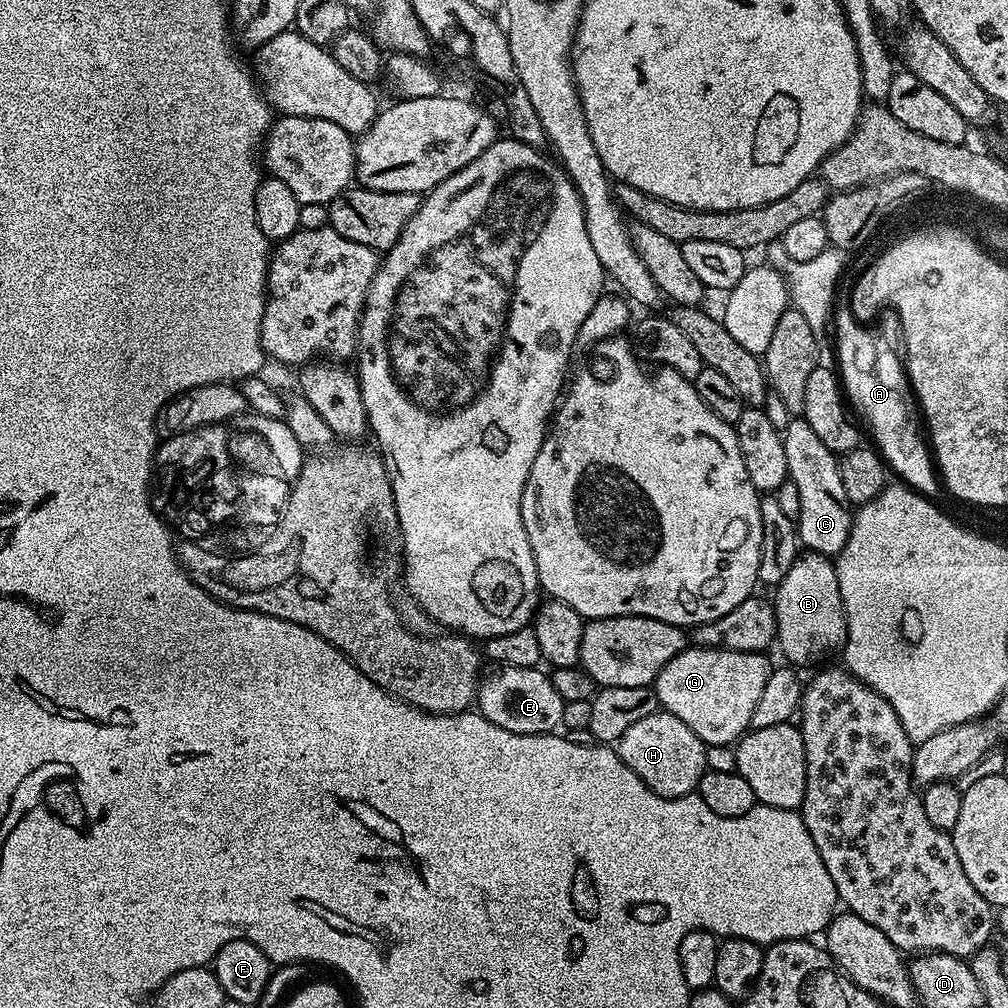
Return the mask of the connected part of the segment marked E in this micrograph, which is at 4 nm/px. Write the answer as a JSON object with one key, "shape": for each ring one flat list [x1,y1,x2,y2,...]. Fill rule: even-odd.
{"shape":[[505,666,496,670,481,679,475,703,480,715,502,730,523,736,552,734,563,725,565,702,558,690,554,690,552,677,547,671,540,672,539,667,520,669]]}

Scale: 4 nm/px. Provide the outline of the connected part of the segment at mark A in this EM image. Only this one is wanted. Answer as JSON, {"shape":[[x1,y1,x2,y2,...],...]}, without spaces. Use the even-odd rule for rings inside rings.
{"shape":[[846,286,837,289,836,304,832,335,836,338,836,354,840,366,838,374,851,407,854,410,856,408,866,420,875,440,873,443,885,460,885,465,895,475,897,473,897,477,913,491,929,498,936,497,942,486,931,449,923,431,912,428,908,416,912,407,912,391,900,353,903,339,900,316,891,310,883,311,875,328,866,328,868,326,857,320,851,310,851,289]]}

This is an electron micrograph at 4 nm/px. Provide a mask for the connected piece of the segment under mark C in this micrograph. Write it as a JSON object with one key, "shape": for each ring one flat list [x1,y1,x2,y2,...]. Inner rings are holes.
{"shape":[[792,418,782,435,786,446,788,479,796,485,801,498,796,534,807,551,835,558,846,546,846,538,850,538,854,515,853,505,846,498,846,486,842,486,837,453,831,452,802,418]]}

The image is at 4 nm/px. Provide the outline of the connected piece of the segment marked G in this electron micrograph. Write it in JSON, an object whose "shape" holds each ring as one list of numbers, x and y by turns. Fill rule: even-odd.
{"shape":[[689,646,670,658,656,675,654,691,659,707,674,718,682,718,705,745,735,745,749,731,754,706,758,706,766,678,772,673,773,665,766,657,764,652]]}

